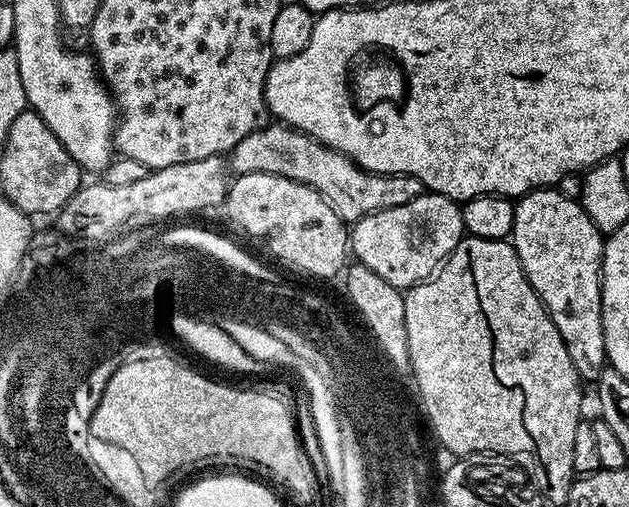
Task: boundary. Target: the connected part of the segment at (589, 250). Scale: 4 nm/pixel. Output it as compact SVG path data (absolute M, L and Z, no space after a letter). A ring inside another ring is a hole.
M551 186L517 197L512 243L532 290L536 290L556 330L560 330L560 338L564 338L578 379L597 382L608 367L602 321L603 233L578 200Z

